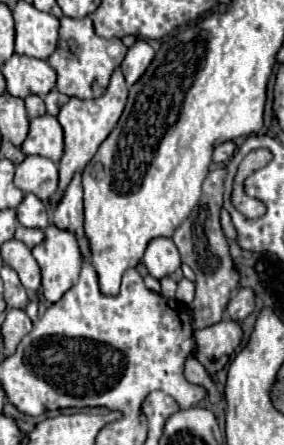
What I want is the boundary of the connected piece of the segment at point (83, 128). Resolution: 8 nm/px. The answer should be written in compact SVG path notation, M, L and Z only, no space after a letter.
M116 69L114 75L112 75L112 81L110 81L110 87L106 91L106 95L102 95L100 99L88 99L88 101L82 101L78 97L72 97L66 107L62 107L62 111L58 113L58 121L64 129L64 155L58 163L58 169L60 169L60 185L58 185L58 191L56 195L52 197L52 205L58 205L68 183L72 181L74 173L82 171L88 161L96 155L100 143L110 135L110 131L116 127L122 111L124 111L124 105L126 105L126 97L128 97L128 87L124 83L124 77L122 77L122 71Z

